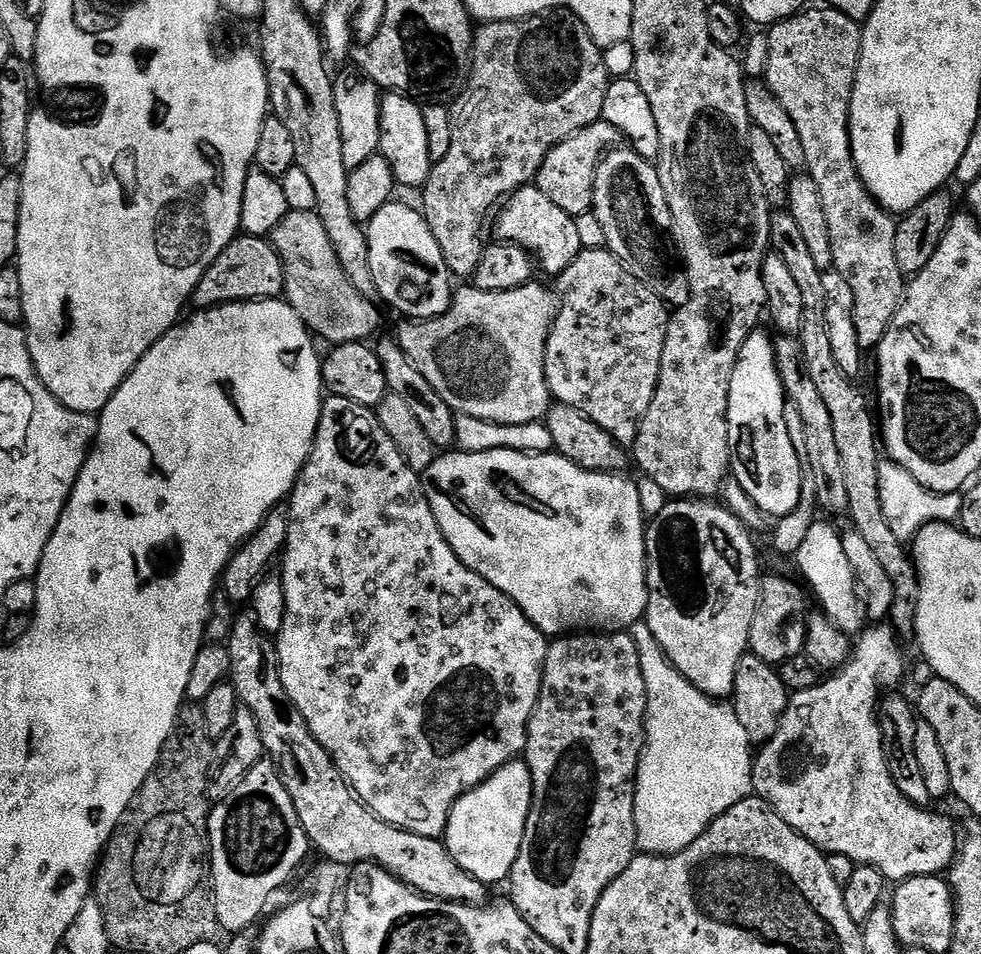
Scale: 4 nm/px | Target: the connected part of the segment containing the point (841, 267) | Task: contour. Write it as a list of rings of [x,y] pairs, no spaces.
[[[805,7],[795,16],[779,20],[767,29],[769,40],[769,62],[763,74],[763,81],[782,102],[786,114],[798,129],[802,147],[806,150],[806,172],[814,178],[818,194],[822,194],[822,210],[826,210],[826,226],[830,226],[830,246],[834,250],[832,268],[854,290],[854,326],[858,329],[858,346],[865,350],[880,347],[882,338],[888,332],[890,322],[898,314],[906,291],[906,277],[894,258],[894,234],[897,221],[893,213],[885,210],[872,197],[862,182],[852,157],[852,135],[848,129],[848,115],[852,101],[852,87],[860,61],[860,38],[862,28],[857,21],[837,8]]]

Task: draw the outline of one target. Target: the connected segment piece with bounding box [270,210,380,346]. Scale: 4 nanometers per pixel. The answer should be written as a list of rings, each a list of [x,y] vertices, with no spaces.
[[[314,210],[289,211],[270,239],[276,247],[276,253],[282,258],[286,303],[295,310],[298,318],[302,318],[309,332],[321,341],[329,340],[332,346],[368,342],[377,335],[379,310],[372,305],[369,297],[354,290],[354,282],[346,278],[346,270],[342,270],[338,254],[334,254],[334,246],[330,246],[330,234],[326,234],[322,218],[318,218]]]

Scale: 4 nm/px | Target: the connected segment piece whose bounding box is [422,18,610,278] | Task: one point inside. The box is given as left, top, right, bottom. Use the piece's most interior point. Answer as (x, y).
(531, 87)

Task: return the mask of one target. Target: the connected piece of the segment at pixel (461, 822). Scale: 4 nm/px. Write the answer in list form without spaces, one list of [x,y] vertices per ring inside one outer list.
[[[520,758],[500,767],[474,790],[460,796],[451,808],[444,835],[447,850],[458,866],[489,886],[505,881],[521,849],[532,796],[533,778],[528,764]]]

